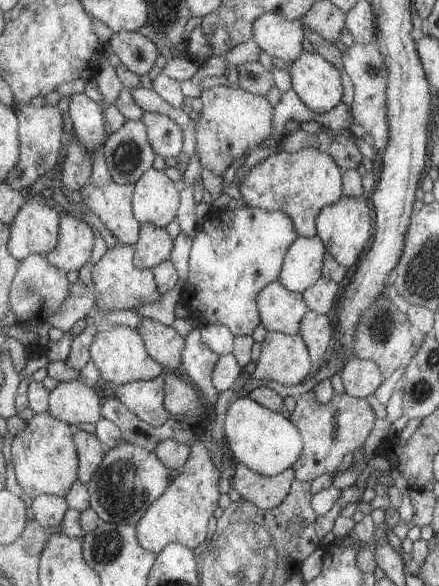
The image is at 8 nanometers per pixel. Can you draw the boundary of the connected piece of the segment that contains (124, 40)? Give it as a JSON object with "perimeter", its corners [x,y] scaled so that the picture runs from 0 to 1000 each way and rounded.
{"perimeter":[[[264,55],[246,70],[260,90],[301,125],[323,130],[346,126],[364,85],[342,65],[319,55]]]}

